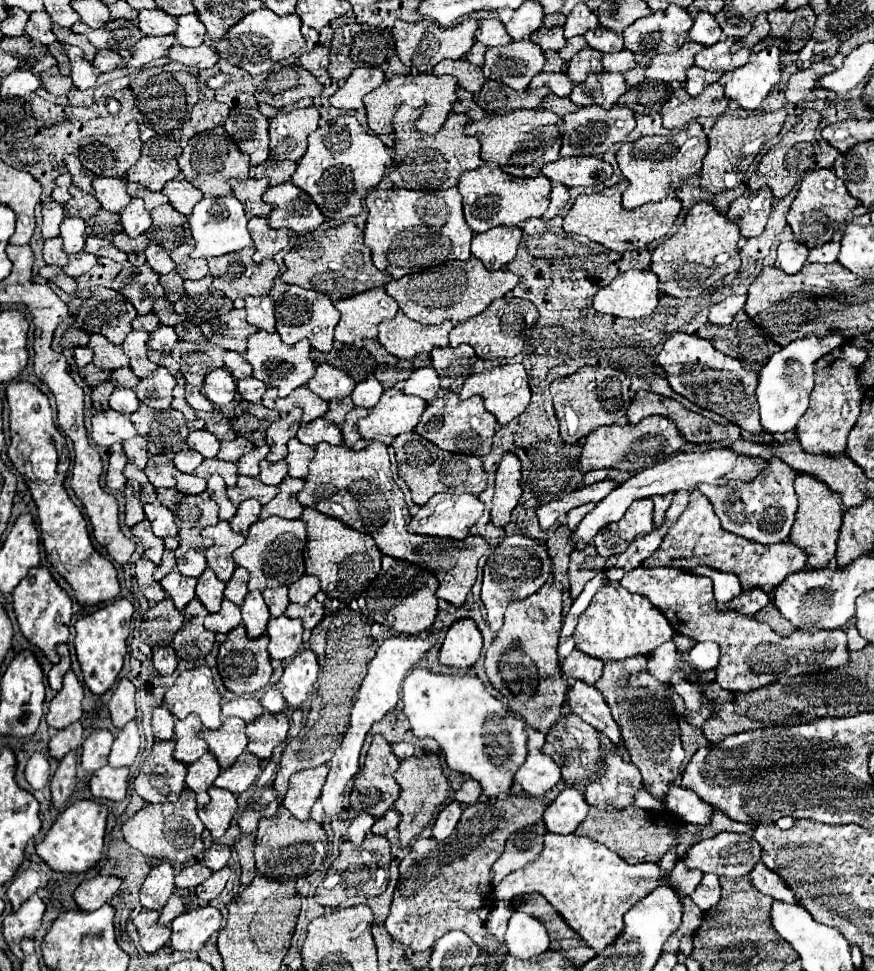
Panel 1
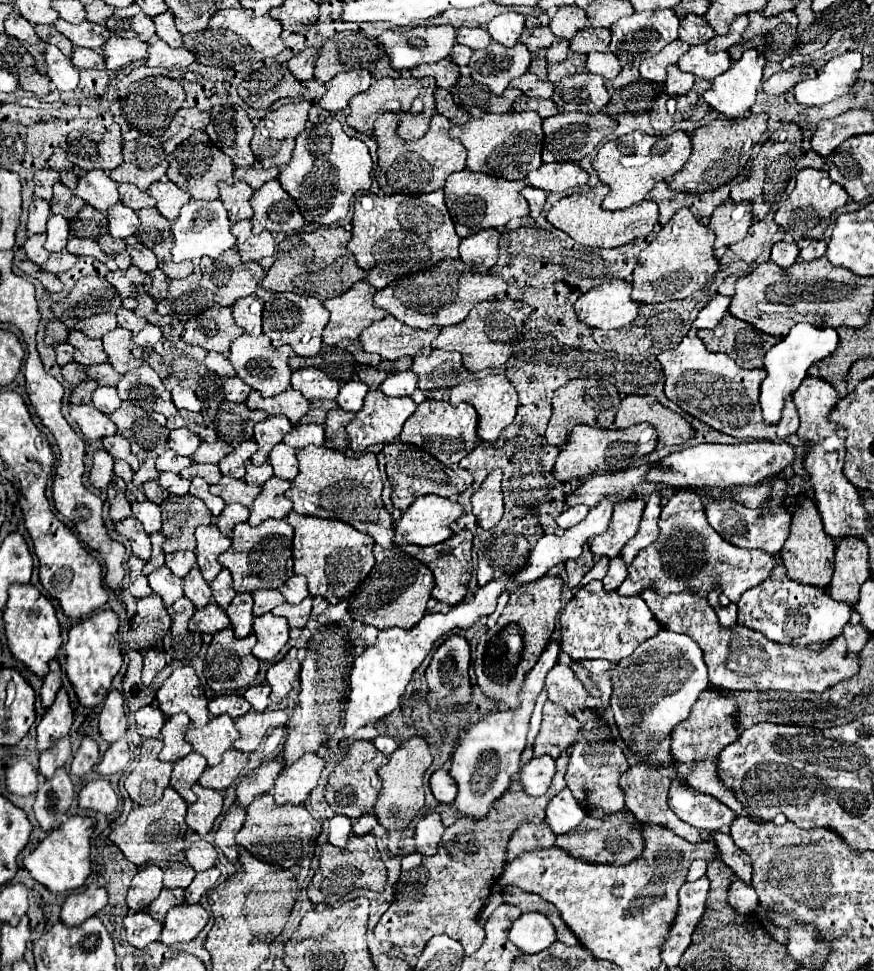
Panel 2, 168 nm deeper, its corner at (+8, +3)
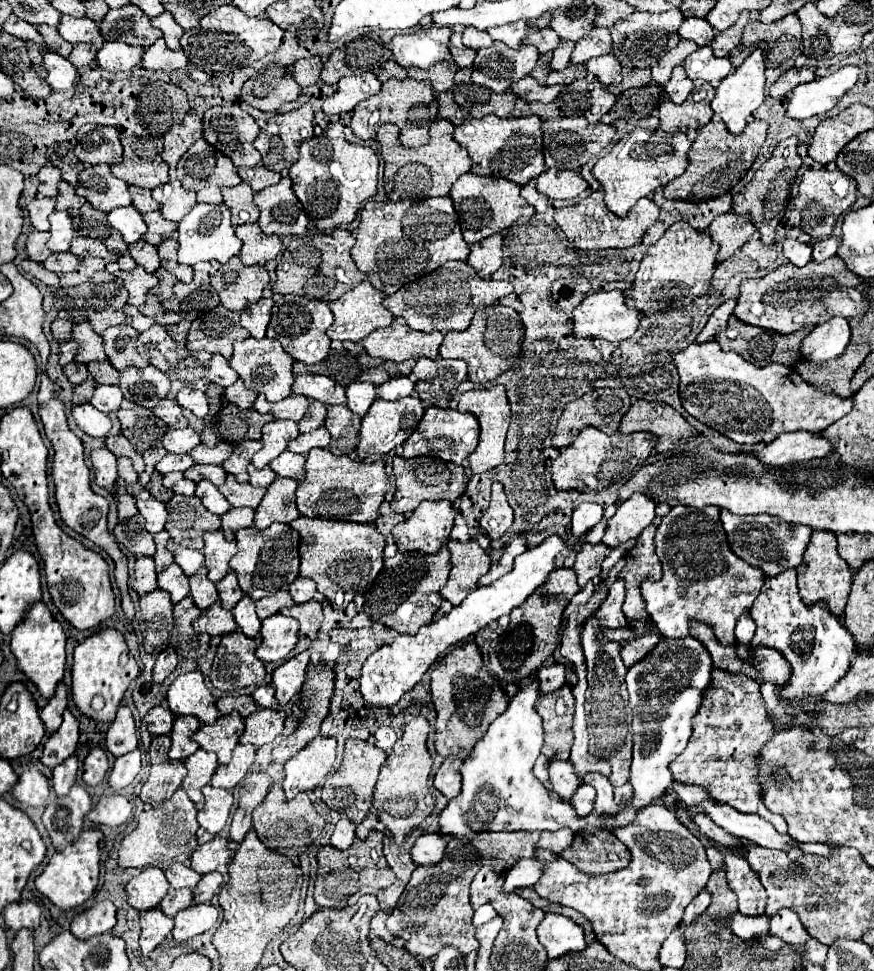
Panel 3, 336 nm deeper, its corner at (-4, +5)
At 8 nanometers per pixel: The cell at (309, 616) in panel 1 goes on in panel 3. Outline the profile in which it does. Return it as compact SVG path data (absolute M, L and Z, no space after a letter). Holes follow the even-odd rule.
M306 601L302 605L292 605L292 607L284 607L280 611L286 617L294 617L300 623L300 633L304 633L310 639L316 639L318 629L324 621L322 617L322 605L318 601Z

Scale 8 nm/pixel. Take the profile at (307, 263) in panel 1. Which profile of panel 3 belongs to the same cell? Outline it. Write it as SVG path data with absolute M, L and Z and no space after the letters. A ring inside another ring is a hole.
M346 229L294 237L284 249L282 259L276 267L276 283L272 285L272 291L282 295L296 293L310 299L336 301L366 279L366 275L354 265L354 259L350 257L350 249L354 247L354 243L356 239Z

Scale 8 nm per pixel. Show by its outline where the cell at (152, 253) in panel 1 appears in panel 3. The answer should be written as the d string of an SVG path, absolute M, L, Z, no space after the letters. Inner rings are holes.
M144 239L128 245L128 249L130 249L130 255L134 257L134 261L138 265L142 265L148 273L154 273L160 267L160 257L158 257L156 247L150 245L150 243L146 243Z

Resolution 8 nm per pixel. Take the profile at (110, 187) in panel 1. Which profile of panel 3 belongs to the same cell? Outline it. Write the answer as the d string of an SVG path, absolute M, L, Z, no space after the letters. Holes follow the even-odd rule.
M106 163L86 167L78 177L76 193L86 197L92 207L104 213L110 213L116 207L132 205L128 185L122 179L114 177Z

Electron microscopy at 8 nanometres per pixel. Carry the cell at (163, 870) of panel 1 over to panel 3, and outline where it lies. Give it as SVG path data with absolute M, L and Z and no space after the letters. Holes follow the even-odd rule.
M148 867L138 877L134 877L128 885L128 903L138 911L148 911L158 907L158 901L168 893L170 883L162 869Z

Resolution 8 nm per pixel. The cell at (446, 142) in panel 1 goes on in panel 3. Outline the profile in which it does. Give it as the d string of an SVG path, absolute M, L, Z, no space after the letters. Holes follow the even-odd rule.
M438 117L436 121L432 121L430 141L420 147L404 147L398 139L398 129L400 127L396 127L394 123L384 123L376 135L380 153L384 157L384 189L392 201L448 195L454 181L470 171L472 161L468 157L468 151L454 141L454 125L448 119Z

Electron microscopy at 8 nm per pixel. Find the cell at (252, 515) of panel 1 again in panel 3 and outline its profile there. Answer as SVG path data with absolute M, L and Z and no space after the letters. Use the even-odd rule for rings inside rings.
M232 507L228 513L222 515L224 537L228 541L236 539L238 529L254 525L254 515L256 515L256 509L250 509L250 507Z

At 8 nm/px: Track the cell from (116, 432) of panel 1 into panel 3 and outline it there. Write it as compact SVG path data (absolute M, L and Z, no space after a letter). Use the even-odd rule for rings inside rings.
M90 403L84 405L76 405L72 409L72 417L76 419L78 427L82 431L86 431L92 437L106 437L108 431L112 429L112 421L106 413L98 411L96 407L92 407Z

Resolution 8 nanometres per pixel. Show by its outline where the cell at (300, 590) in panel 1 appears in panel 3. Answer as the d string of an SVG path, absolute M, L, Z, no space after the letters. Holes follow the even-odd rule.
M298 577L298 579L288 587L288 591L290 591L290 595L292 595L292 599L294 599L296 603L306 603L306 601L310 601L310 599L314 597L314 593L316 593L316 583L314 583L312 579L308 579L308 577Z

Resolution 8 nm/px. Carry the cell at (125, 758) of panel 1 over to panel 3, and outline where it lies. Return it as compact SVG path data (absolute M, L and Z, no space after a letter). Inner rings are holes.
M134 749L122 757L116 757L114 761L114 767L110 771L110 785L120 791L124 787L128 787L136 775L140 773L140 765L142 765L142 755L140 755L140 749Z

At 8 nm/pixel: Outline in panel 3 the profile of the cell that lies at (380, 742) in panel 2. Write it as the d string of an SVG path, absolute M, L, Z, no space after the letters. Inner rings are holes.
M380 727L376 733L374 733L374 739L376 739L376 745L382 747L386 753L392 751L394 743L398 741L398 735L394 729L388 729L388 727Z

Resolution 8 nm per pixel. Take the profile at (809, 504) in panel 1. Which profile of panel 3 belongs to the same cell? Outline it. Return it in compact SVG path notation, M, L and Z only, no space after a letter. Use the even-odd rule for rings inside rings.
M812 531L812 539L798 567L798 589L800 589L802 601L808 601L808 603L824 601L836 615L842 615L848 599L848 589L852 585L852 577L854 577L854 571L836 551L836 535L828 531Z

